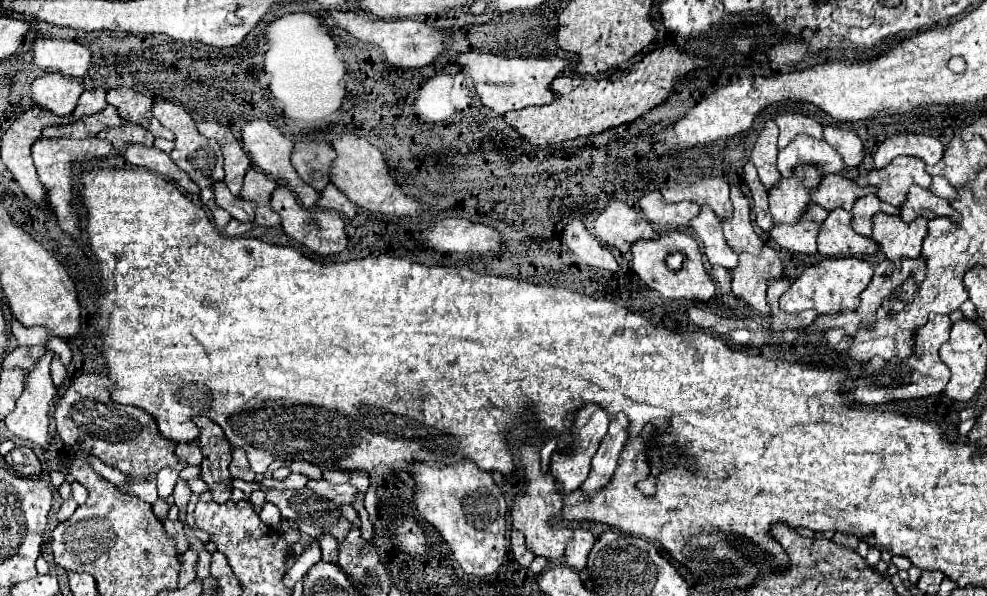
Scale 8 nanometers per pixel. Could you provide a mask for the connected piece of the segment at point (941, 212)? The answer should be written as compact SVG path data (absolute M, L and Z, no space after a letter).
M913 184L909 188L909 196L905 198L905 204L901 204L901 220L911 222L917 216L925 216L925 218L935 218L935 216L951 216L953 220L957 220L957 212L951 208L951 204L947 200L941 200L939 196L933 196L933 192L929 192L927 188L921 188L917 184Z

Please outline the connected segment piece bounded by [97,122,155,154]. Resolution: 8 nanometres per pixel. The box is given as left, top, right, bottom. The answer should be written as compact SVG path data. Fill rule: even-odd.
M123 122L121 128L103 128L97 136L107 138L113 144L115 154L121 154L121 148L125 148L131 142L153 146L153 140L155 140L155 136L151 132L147 132L139 124L129 124L129 122Z

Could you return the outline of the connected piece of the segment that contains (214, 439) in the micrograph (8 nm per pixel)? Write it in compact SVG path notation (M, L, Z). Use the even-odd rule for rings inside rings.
M195 416L193 422L197 422L199 428L197 444L204 456L200 464L201 478L211 490L213 500L223 504L231 498L231 474L227 470L231 462L231 446L225 440L223 430L209 418Z

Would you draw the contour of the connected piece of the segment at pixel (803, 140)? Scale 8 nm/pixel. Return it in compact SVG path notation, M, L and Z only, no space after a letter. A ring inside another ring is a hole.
M797 136L797 140L789 142L789 146L779 150L777 166L783 178L791 176L791 168L795 164L809 164L809 162L819 164L823 174L835 174L845 170L841 156L825 140L813 140L811 136Z

